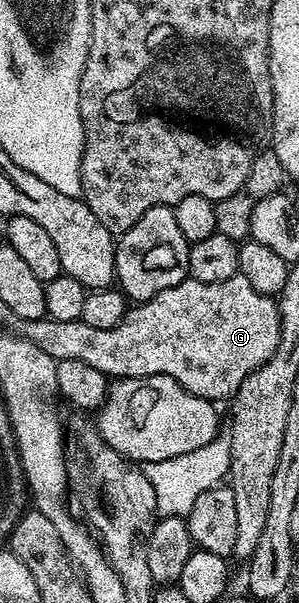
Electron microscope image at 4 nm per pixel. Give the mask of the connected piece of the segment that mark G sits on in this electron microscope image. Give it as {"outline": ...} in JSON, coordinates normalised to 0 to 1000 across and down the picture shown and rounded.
{"outline":[[[806,456],[753,461],[753,468],[659,468],[629,461],[592,474],[565,474],[565,481],[538,481],[538,488],[455,502],[378,547],[324,547],[281,531],[191,534],[147,527],[80,531],[70,537],[70,556],[137,574],[137,580],[187,600],[298,600],[298,607],[338,614],[361,627],[562,624],[649,657],[709,667],[736,667],[756,657],[759,662],[783,658],[826,622],[856,617],[906,592],[913,580],[926,580],[936,554],[940,527],[923,493],[846,481],[833,461]]]}

